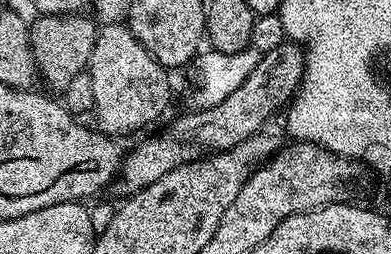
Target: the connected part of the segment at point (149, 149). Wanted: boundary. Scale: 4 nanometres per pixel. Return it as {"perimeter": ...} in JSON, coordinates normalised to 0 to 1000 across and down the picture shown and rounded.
{"perimeter":[[[731,157],[711,173],[711,189],[691,189],[691,205],[668,213],[650,283],[639,283],[639,299],[629,299],[619,335],[588,362],[568,409],[494,429],[494,449],[445,469],[412,528],[353,563],[330,606],[325,594],[281,748],[304,772],[335,772],[394,724],[394,709],[414,709],[425,677],[445,677],[445,661],[465,646],[509,638],[555,598],[601,594],[632,543],[650,535],[685,465],[714,453],[757,382],[777,307],[777,205],[765,165]]]}

